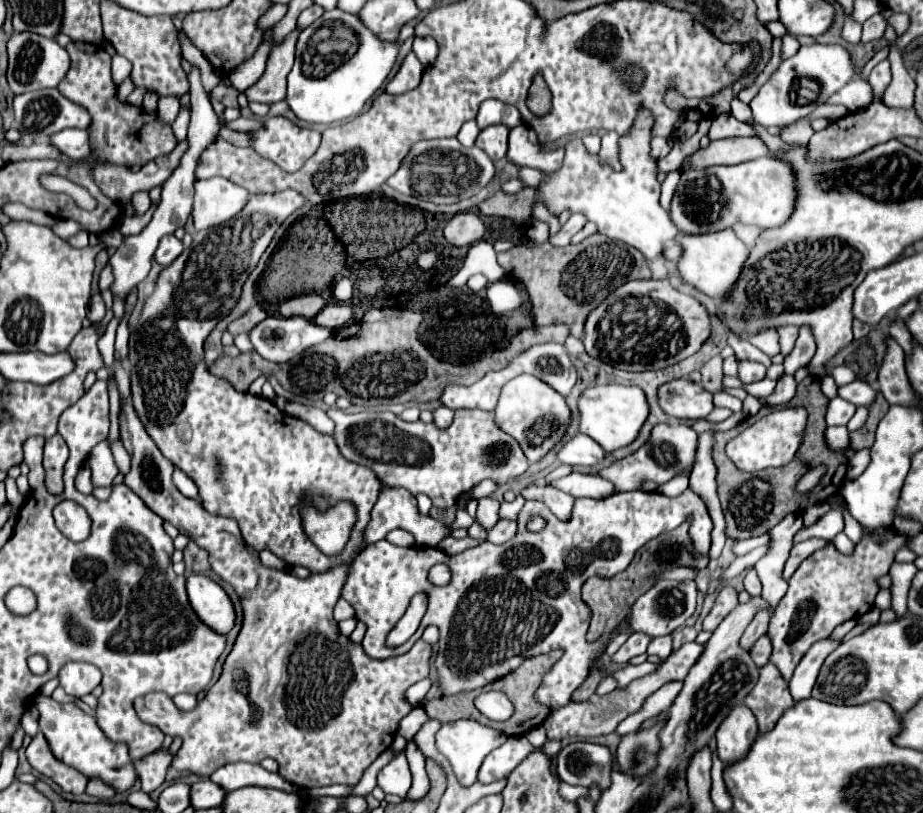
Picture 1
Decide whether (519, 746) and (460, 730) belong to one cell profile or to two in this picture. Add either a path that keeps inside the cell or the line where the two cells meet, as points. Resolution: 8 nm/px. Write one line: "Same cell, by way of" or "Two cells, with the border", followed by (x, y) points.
Two cells, with the border (477, 781), (478, 772), (485, 757), (497, 749), (497, 747), (501, 747), (508, 736)

